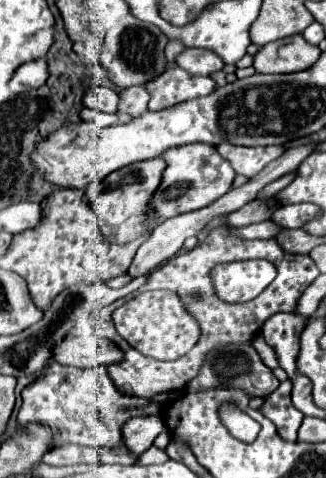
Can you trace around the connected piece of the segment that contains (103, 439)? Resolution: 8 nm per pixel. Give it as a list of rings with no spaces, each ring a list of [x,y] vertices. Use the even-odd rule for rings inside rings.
[[[51,362],[41,378],[23,388],[23,406],[19,410],[17,422],[41,422],[51,428],[57,428],[53,446],[59,444],[85,444],[91,448],[101,446],[119,446],[123,444],[121,426],[135,416],[135,404],[143,404],[143,398],[123,396],[107,376],[107,368],[73,368]],[[111,416],[111,422],[109,422]]]

